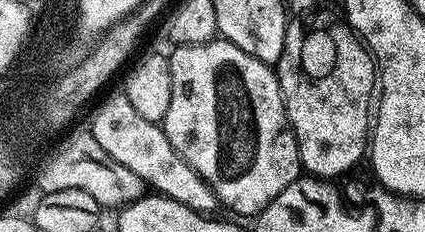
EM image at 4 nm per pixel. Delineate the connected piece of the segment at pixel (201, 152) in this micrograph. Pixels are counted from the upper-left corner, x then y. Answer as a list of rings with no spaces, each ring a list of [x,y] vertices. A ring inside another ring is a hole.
[[[214,39],[202,45],[179,45],[172,51],[174,53],[170,52],[168,54],[169,70],[171,71],[171,107],[167,107],[167,115],[163,122],[163,128],[167,139],[171,143],[171,147],[175,147],[177,154],[209,185],[209,188],[213,190],[214,198],[220,204],[222,201],[227,208],[234,209],[237,213],[250,213],[250,215],[260,213],[292,181],[297,180],[303,173],[301,156],[299,155],[299,147],[297,146],[297,137],[287,124],[285,101],[281,97],[281,85],[277,81],[276,72],[270,66],[266,65],[265,62],[255,59],[251,55],[247,55],[247,51],[235,47],[230,41],[224,39]]]

